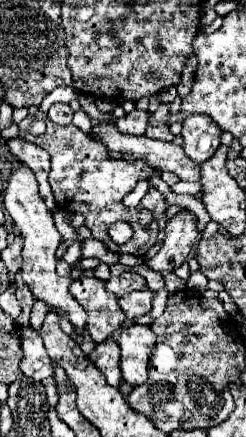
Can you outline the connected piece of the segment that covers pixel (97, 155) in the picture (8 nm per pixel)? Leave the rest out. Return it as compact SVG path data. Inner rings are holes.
M37 112L35 116L23 118L19 128L21 128L21 136L25 140L31 140L37 146L45 148L51 156L49 184L53 188L57 206L65 212L81 212L85 216L85 226L91 230L95 240L101 240L113 252L129 252L129 254L135 254L135 256L143 256L157 242L159 224L157 224L157 230L143 230L137 224L139 208L127 208L123 204L123 198L135 188L135 184L139 180L147 180L151 176L151 168L147 164L143 164L139 160L137 162L113 160L102 143L89 140L89 134L81 132L73 124L69 124L69 126L53 124L43 112ZM33 120L47 120L47 132L41 134L41 136L33 136L29 132L29 126L31 126ZM119 220L129 222L131 228L133 228L133 238L129 242L121 244L121 246L115 244L109 238L111 224L115 224Z

